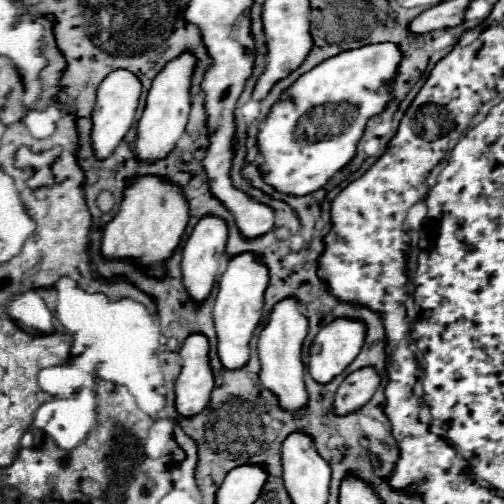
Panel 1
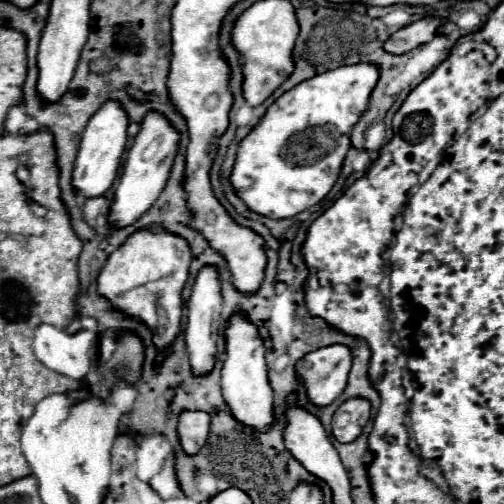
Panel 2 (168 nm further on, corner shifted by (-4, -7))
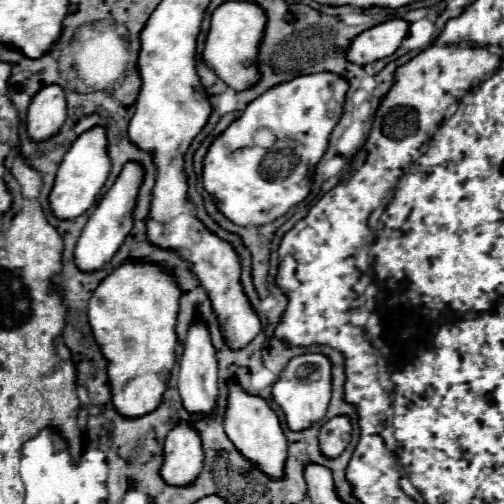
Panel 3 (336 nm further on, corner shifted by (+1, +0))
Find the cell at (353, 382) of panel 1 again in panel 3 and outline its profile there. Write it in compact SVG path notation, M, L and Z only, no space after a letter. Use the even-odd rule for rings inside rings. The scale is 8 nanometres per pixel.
M335 416L335 418L327 420L327 424L323 424L323 428L321 428L319 440L321 440L321 452L327 458L339 456L351 442L351 418Z

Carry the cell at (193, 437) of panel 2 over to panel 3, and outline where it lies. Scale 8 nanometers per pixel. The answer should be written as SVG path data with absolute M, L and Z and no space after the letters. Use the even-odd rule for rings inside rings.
M179 420L165 440L165 462L161 468L161 476L167 484L187 486L197 478L201 468L201 438L187 420Z

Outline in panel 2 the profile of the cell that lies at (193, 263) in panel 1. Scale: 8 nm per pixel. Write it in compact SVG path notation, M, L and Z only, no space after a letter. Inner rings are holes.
M204 267L204 269L200 269L198 279L192 287L192 295L188 299L188 323L186 323L186 331L184 331L190 369L196 377L204 377L214 369L220 313L222 313L222 295L220 295L218 273L216 273L214 267Z

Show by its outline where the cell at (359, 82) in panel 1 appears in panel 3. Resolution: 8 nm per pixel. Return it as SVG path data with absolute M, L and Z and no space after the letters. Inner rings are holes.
M331 72L297 76L253 100L241 118L213 140L203 160L203 184L229 220L241 226L261 226L277 220L307 198L315 166L325 154L329 136L341 118L347 90L347 80L331 76ZM261 128L275 134L273 146L263 148L255 144L255 134Z

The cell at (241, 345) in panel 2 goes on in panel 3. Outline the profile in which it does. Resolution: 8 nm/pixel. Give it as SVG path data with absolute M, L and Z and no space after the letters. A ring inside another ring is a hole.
M231 378L227 380L227 410L225 410L225 432L235 448L257 464L259 470L271 478L283 476L283 464L287 458L287 438L281 430L279 418L269 402L257 394L249 394L243 386Z

